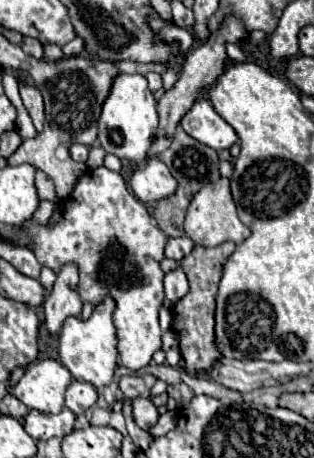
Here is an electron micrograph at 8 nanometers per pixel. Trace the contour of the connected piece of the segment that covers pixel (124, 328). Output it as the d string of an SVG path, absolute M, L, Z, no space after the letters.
M104 166L86 170L74 190L68 194L68 198L62 200L62 212L56 224L50 220L46 224L34 224L32 220L22 222L22 230L28 234L30 242L34 244L34 256L42 266L52 268L56 274L60 268L68 262L74 262L78 266L80 282L78 282L78 296L86 304L100 304L106 296L114 300L114 312L112 320L116 326L116 338L118 338L118 354L122 360L122 366L130 370L144 368L156 350L162 346L162 328L158 322L158 312L162 308L164 290L162 280L164 272L160 270L160 262L164 258L164 246L168 242L168 236L152 222L152 216L148 214L146 206L128 190L122 174L112 172Z

